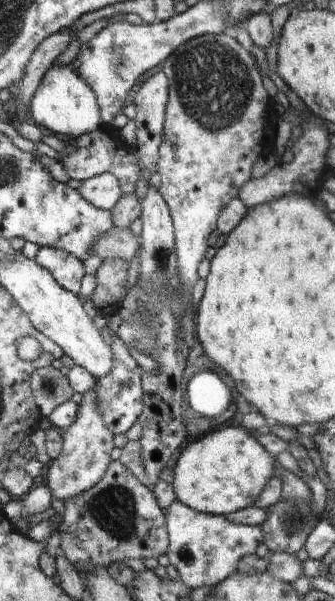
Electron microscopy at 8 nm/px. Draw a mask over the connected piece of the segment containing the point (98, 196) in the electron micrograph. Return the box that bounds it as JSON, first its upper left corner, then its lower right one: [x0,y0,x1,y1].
[78,172,122,211]

